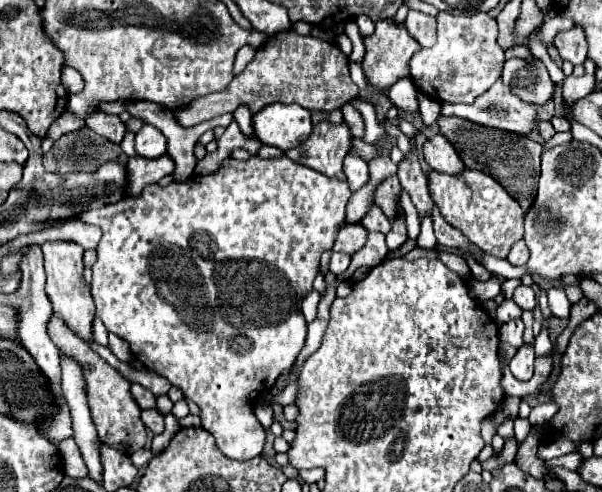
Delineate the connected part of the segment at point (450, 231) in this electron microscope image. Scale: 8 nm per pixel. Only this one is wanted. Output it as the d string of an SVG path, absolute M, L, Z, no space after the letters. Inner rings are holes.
M433 203L433 223L435 223L435 237L437 237L437 243L443 245L443 247L449 247L449 249L457 249L459 247L465 247L469 249L471 253L483 253L477 245L473 245L457 227L449 225L443 215L439 213L439 207Z

